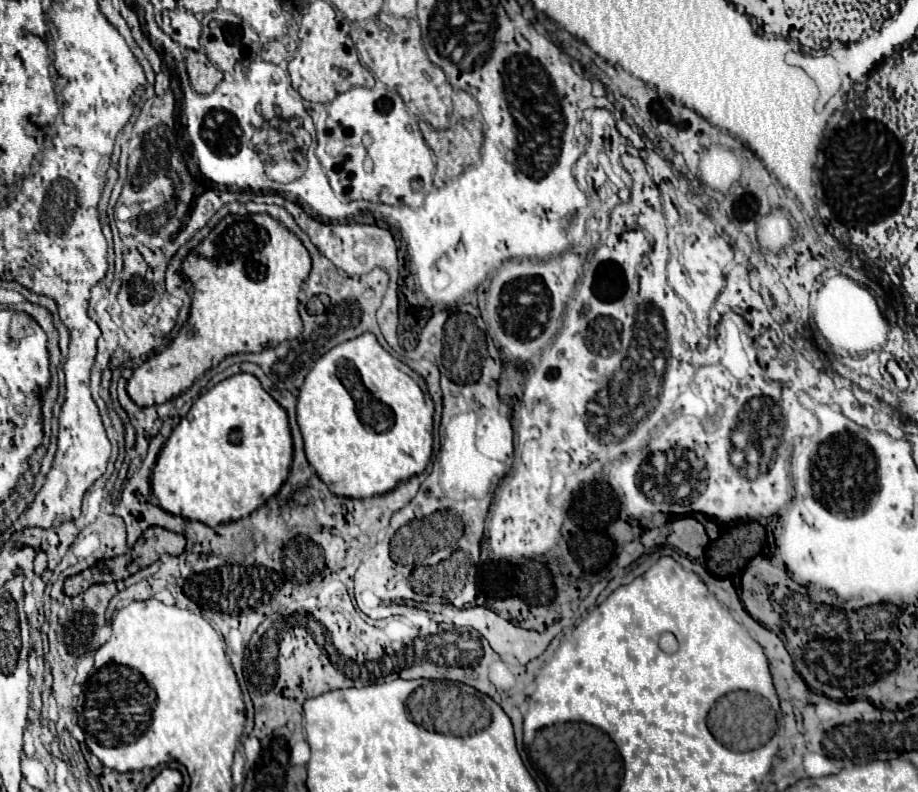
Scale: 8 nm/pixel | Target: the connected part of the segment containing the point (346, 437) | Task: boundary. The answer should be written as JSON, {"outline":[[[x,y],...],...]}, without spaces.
{"outline":[[[369,332],[331,348],[327,354],[323,354],[315,362],[311,372],[305,376],[305,382],[303,382],[303,386],[299,390],[299,396],[297,396],[297,424],[299,424],[301,434],[303,434],[305,454],[307,454],[309,464],[315,468],[317,476],[327,484],[327,488],[333,494],[345,496],[345,498],[367,498],[367,496],[385,494],[385,492],[393,490],[397,482],[407,480],[407,478],[411,478],[415,474],[421,474],[427,468],[427,464],[431,460],[431,454],[433,454],[433,402],[425,396],[417,374],[411,368],[407,368],[401,360],[393,358],[385,348],[381,348],[377,338],[373,334],[369,334]]]}

